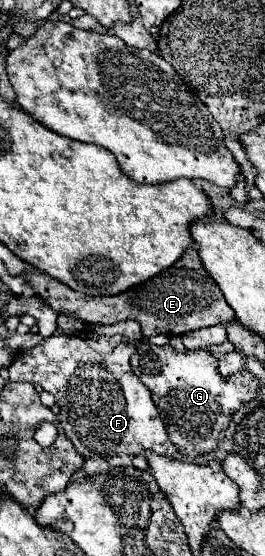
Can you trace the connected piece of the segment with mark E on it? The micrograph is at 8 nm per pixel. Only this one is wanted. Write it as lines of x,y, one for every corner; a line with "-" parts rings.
191,246
183,258
161,272
159,276
123,292
117,296
87,296
79,294
59,280
33,270
29,274
23,274
27,282
33,286
35,294
43,298
55,312
67,310
67,312
77,312
81,320
89,324
115,324
121,320
137,320
143,328
143,336
157,336
157,334
167,334
167,336
181,336
199,328
215,326
215,324
229,324
235,320
233,308
225,302
223,292
215,284
215,280
209,276
209,272
203,268
199,252
195,246

